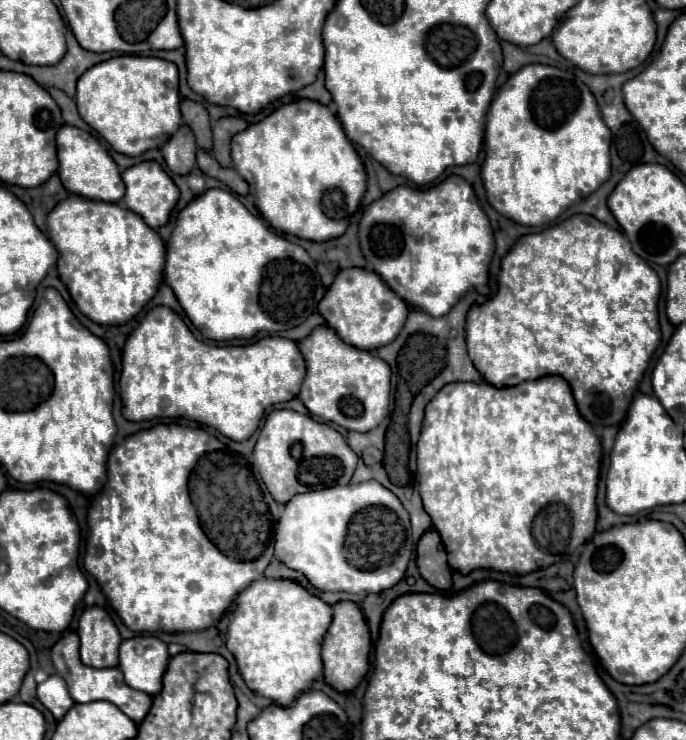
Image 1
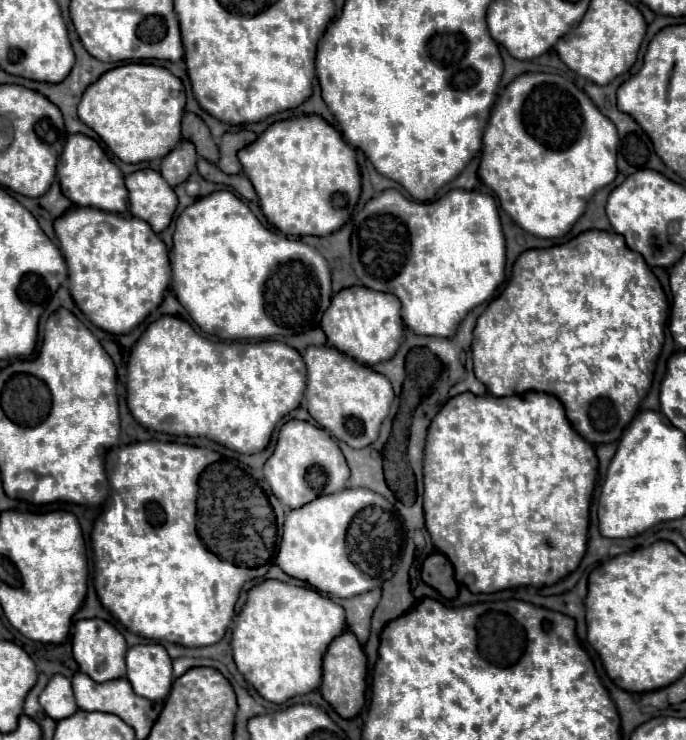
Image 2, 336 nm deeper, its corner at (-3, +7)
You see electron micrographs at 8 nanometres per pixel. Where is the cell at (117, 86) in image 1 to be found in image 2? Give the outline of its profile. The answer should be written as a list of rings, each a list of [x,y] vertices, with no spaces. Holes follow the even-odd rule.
[[[130,62],[108,70],[88,86],[78,104],[78,116],[122,162],[138,164],[164,158],[180,142],[184,104],[184,86],[172,72],[154,64]]]

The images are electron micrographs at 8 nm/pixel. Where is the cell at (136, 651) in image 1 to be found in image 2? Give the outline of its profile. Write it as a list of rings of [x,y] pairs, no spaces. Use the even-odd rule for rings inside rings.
[[[138,644],[126,654],[128,682],[134,692],[152,702],[162,702],[172,688],[172,660],[160,644]]]

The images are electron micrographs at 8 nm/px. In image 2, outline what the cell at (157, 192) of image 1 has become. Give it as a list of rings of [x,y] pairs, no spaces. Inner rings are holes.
[[[138,170],[126,178],[130,192],[130,212],[148,222],[156,234],[172,222],[178,198],[174,190],[154,170]]]

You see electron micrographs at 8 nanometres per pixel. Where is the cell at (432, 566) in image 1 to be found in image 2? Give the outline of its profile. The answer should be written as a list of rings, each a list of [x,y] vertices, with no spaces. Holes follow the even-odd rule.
[[[430,554],[422,564],[422,580],[436,588],[444,598],[454,600],[458,596],[458,584],[454,578],[454,568],[444,554]]]

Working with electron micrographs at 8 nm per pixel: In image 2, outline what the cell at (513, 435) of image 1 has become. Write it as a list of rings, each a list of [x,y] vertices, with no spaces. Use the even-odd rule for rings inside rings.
[[[528,392],[522,396],[512,398],[496,398],[496,396],[474,396],[474,394],[460,394],[456,398],[450,398],[446,406],[436,414],[436,418],[430,424],[428,438],[426,438],[426,452],[424,452],[424,522],[426,530],[430,532],[430,538],[438,552],[442,552],[452,564],[456,572],[456,580],[464,584],[472,594],[492,594],[508,588],[518,586],[552,586],[558,580],[566,578],[570,572],[574,572],[586,552],[586,534],[588,534],[588,506],[590,496],[596,482],[596,470],[598,470],[598,458],[588,442],[580,438],[572,426],[568,424],[564,406],[556,396],[544,394],[544,392]],[[526,440],[548,440],[546,446],[530,448]]]

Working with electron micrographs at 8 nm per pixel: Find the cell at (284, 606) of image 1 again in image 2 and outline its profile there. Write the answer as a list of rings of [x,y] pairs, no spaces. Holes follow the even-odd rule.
[[[266,580],[254,586],[248,592],[248,600],[242,612],[236,616],[236,628],[232,632],[232,652],[234,662],[240,674],[252,684],[258,694],[274,704],[284,704],[294,696],[302,696],[320,686],[322,680],[322,658],[328,650],[328,644],[346,632],[344,608],[332,602],[328,596],[322,596],[316,590],[284,584],[278,580]]]

